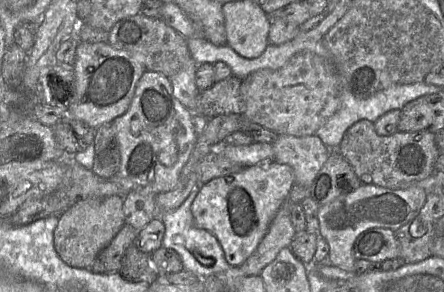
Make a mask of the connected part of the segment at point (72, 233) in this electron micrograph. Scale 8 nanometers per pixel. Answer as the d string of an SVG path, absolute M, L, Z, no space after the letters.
M121 196L79 200L58 217L53 233L54 248L68 266L90 269L97 256L126 224L124 217Z

